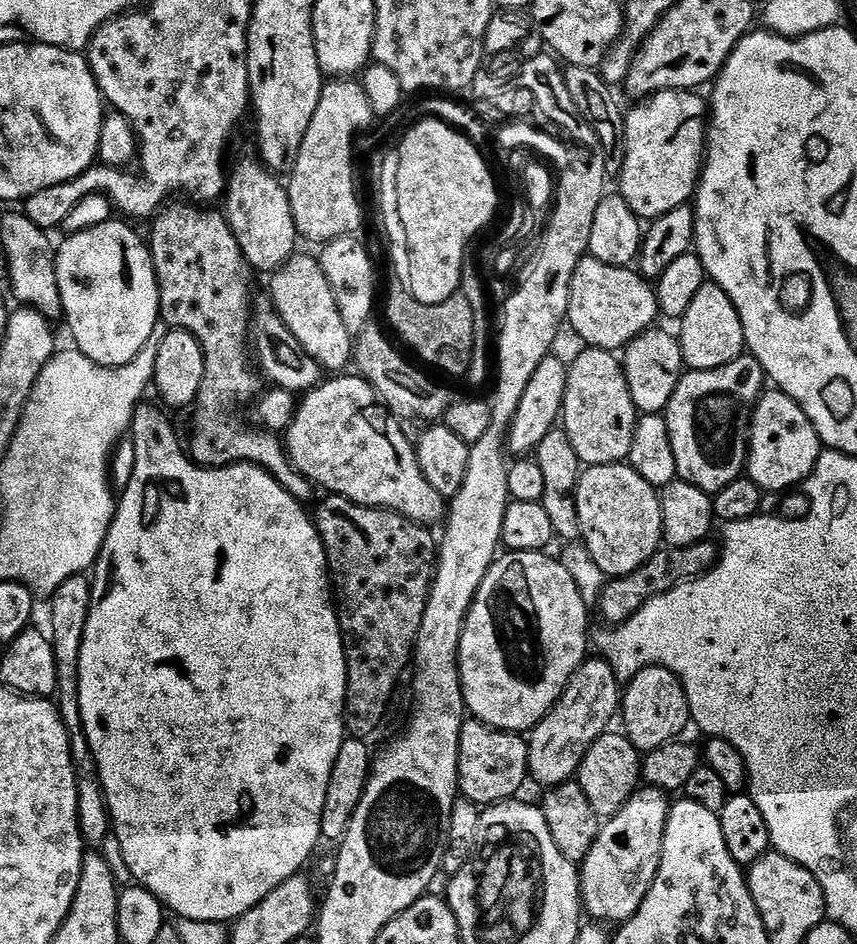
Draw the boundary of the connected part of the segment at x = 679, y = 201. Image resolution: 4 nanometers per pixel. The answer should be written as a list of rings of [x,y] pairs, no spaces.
[[[692,90],[657,92],[637,103],[624,121],[624,158],[618,169],[619,195],[641,221],[676,212],[696,195],[708,142],[710,104]]]

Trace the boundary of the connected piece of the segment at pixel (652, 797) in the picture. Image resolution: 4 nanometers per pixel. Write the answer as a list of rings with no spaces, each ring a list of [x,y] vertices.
[[[644,786],[626,801],[622,810],[618,810],[618,814],[607,817],[601,823],[600,834],[590,850],[590,854],[582,861],[582,867],[579,869],[583,911],[593,921],[608,922],[604,920],[613,920],[616,926],[620,926],[638,914],[660,869],[669,807],[669,793],[663,792],[660,788]]]

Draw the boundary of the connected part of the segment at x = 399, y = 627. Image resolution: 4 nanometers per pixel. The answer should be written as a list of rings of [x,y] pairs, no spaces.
[[[335,494],[323,498],[314,511],[314,523],[328,556],[346,645],[346,728],[355,739],[367,741],[379,730],[396,683],[413,659],[416,635],[436,575],[438,540],[432,537],[431,527],[416,524],[398,512],[367,508]]]

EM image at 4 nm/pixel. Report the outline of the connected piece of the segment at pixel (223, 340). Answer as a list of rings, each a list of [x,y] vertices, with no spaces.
[[[180,202],[169,203],[151,221],[150,251],[156,280],[160,283],[163,323],[168,323],[169,329],[181,328],[194,334],[207,358],[206,378],[202,380],[202,390],[194,405],[196,433],[192,436],[190,455],[205,468],[257,464],[279,481],[295,500],[308,502],[314,484],[296,469],[285,441],[263,427],[251,428],[236,417],[236,404],[255,401],[262,392],[261,377],[250,355],[250,325],[254,319],[254,307],[253,273],[248,259],[223,211],[212,212],[216,210],[192,202],[176,203]]]

